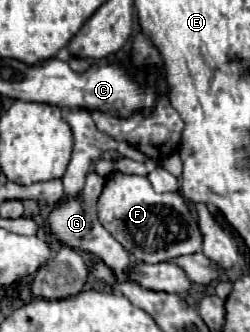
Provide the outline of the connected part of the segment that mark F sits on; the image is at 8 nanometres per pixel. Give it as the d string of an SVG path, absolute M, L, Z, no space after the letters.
M113 171L107 175L105 187L97 199L97 217L101 225L143 263L171 261L201 249L203 235L195 215L189 211L179 193L155 193L149 179L141 175L125 175Z

